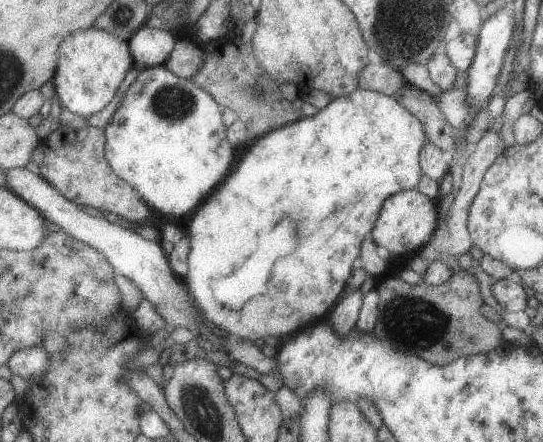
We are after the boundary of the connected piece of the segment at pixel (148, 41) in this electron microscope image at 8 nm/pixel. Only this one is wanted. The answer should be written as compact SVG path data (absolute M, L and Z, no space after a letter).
M143 26L131 38L132 53L141 68L165 66L178 40L169 29Z

